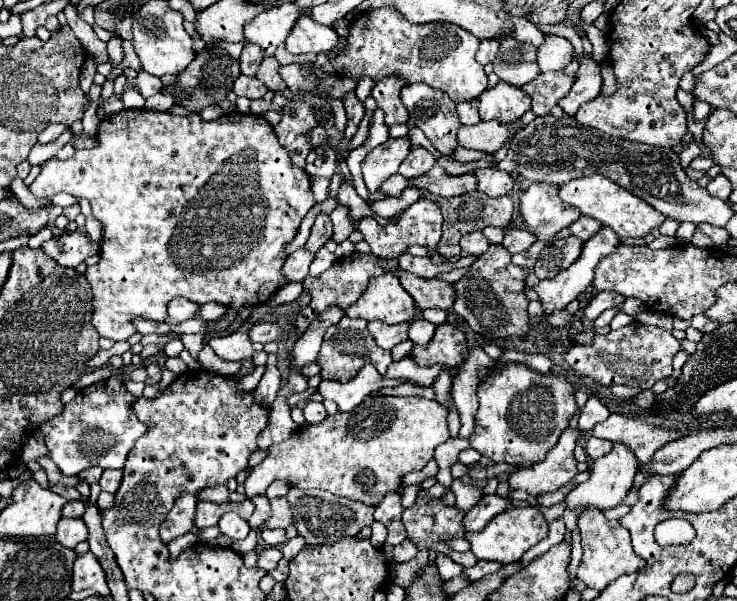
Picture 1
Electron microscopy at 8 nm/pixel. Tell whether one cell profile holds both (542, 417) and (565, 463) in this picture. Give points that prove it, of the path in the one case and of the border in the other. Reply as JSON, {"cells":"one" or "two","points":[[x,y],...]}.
{"cells":"two","points":[[518,467],[526,468],[545,459],[549,450],[555,447],[561,434],[569,427]]}

